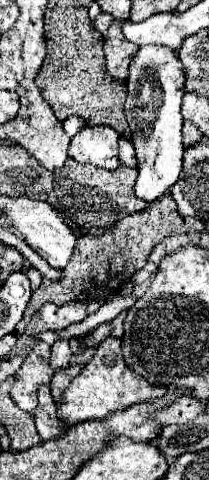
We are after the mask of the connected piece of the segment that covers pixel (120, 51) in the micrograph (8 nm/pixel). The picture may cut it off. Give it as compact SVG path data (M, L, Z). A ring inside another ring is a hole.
M115 18L115 20L113 20L113 26L109 26L109 30L107 30L105 38L103 38L103 52L105 52L105 58L107 58L107 70L109 70L109 74L111 74L119 84L125 86L125 78L129 76L129 62L133 62L133 54L137 54L139 46L133 44L133 42L129 42L127 38L123 38L123 34L121 34L121 22L125 22L125 20Z

